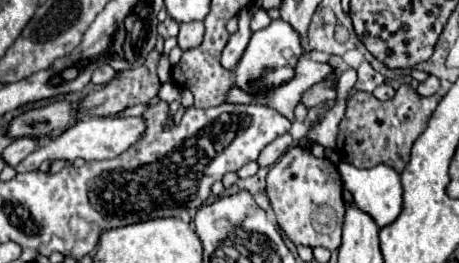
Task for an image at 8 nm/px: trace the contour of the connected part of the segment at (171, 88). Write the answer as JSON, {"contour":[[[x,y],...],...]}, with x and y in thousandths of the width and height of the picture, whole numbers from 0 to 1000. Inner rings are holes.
{"contour":[[[375,312],[355,316],[344,350],[344,365],[349,365],[353,380],[362,380],[362,388],[370,395],[377,384],[392,376],[394,335],[386,319]]]}

